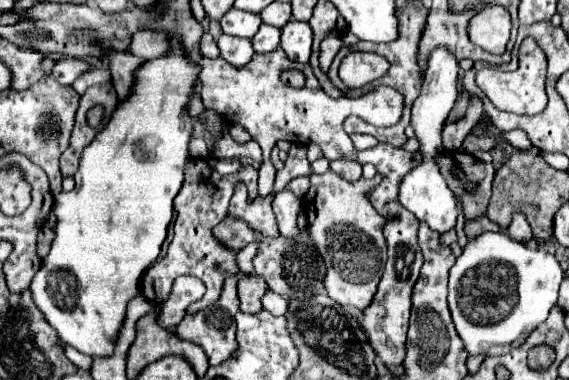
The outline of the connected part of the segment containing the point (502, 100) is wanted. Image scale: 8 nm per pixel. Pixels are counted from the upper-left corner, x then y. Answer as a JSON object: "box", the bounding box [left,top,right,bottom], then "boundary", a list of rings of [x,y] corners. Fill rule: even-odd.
{"box":[476,38,546,114],"boundary":[[[524,38],[520,44],[518,52],[518,70],[516,72],[494,72],[490,76],[490,68],[482,68],[476,72],[476,86],[488,96],[488,100],[504,112],[512,114],[538,114],[546,106],[546,90],[544,90],[544,80],[546,80],[546,56],[538,48],[536,40],[533,38]]]}

